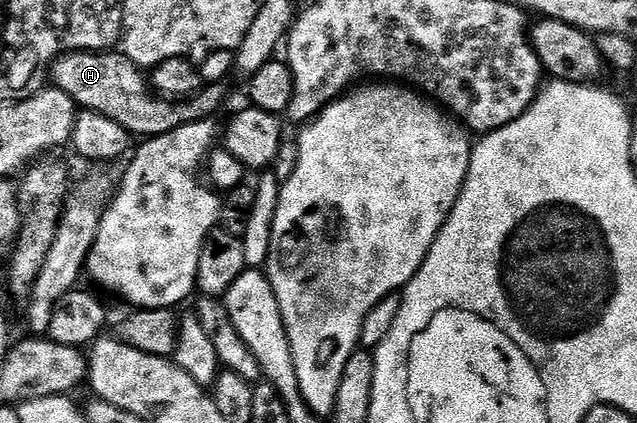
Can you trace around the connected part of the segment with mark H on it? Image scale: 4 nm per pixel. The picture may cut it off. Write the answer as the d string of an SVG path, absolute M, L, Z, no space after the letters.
M116 49L70 51L51 64L50 79L59 91L75 101L77 108L98 113L115 123L121 132L129 131L139 137L170 133L187 123L213 118L217 114L215 111L228 99L227 85L212 82L191 99L165 99L152 90L145 72Z

